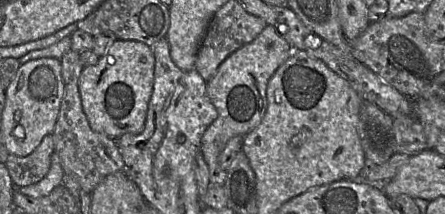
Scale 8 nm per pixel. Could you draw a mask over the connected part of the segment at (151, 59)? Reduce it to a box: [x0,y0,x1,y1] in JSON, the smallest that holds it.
[79,39,155,140]

